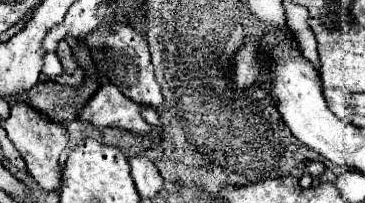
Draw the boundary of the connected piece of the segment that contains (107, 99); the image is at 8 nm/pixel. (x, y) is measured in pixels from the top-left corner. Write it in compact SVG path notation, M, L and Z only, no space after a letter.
M105 80L97 94L85 104L79 118L95 126L119 126L133 132L151 130L151 126L141 118L139 106L129 102L129 98L125 98L117 86L109 84L109 80Z

